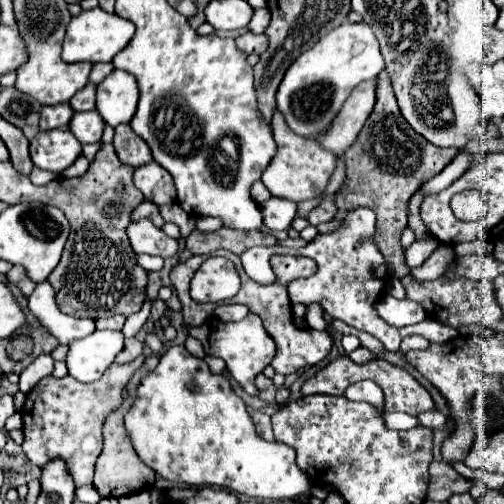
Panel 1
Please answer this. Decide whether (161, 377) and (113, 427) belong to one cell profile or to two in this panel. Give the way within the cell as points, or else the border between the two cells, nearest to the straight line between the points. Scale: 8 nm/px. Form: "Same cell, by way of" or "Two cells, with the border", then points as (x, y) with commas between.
Two cells, with the border (158, 356), (159, 364), (153, 372), (142, 378), (140, 385), (137, 387), (133, 406), (125, 415), (125, 429), (128, 431), (134, 446)

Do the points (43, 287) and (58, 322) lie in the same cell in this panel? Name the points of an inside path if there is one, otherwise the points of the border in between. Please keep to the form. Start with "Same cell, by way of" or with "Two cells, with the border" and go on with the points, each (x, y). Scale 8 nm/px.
Same cell, by way of (45, 305)

